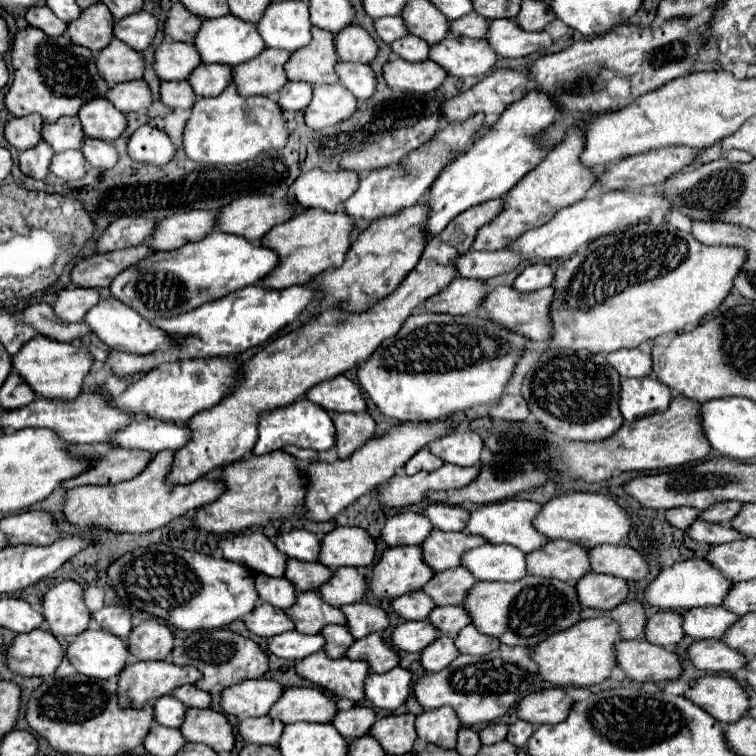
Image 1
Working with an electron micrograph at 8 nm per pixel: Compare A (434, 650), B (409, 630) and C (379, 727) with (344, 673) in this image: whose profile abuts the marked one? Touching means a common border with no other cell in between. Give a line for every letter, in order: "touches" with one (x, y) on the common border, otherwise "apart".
A: apart
B: apart
C: apart

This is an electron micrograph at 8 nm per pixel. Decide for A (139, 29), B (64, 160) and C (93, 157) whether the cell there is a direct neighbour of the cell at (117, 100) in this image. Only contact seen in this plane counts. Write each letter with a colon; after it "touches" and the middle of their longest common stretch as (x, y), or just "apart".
A: apart
B: apart
C: apart

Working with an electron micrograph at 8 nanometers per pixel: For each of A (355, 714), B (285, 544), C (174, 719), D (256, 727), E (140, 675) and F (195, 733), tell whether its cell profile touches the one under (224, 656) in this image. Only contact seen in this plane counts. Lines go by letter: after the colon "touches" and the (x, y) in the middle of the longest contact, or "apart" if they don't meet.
A: apart
B: apart
C: apart
D: apart
E: touches (190, 665)
F: apart

